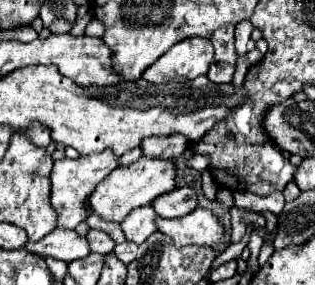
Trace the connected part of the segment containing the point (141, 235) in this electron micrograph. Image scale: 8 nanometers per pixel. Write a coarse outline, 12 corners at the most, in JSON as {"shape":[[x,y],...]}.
{"shape":[[151,206],[131,210],[121,222],[129,242],[143,244],[155,232]]}

